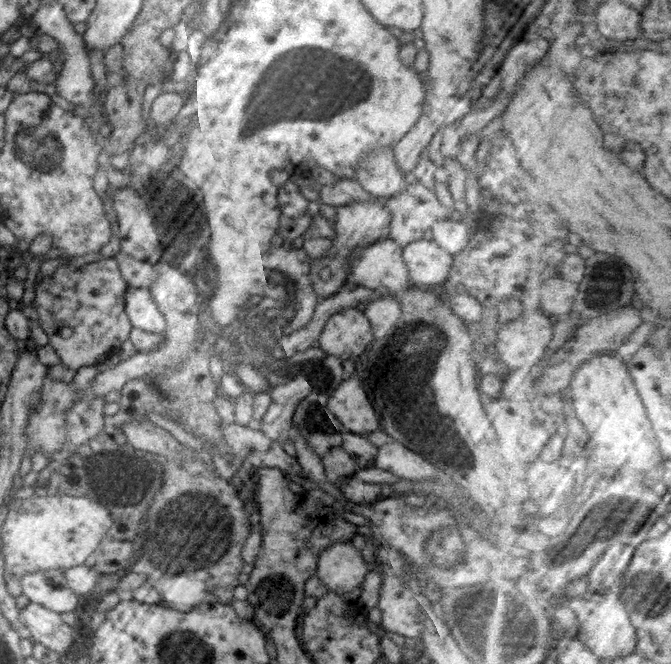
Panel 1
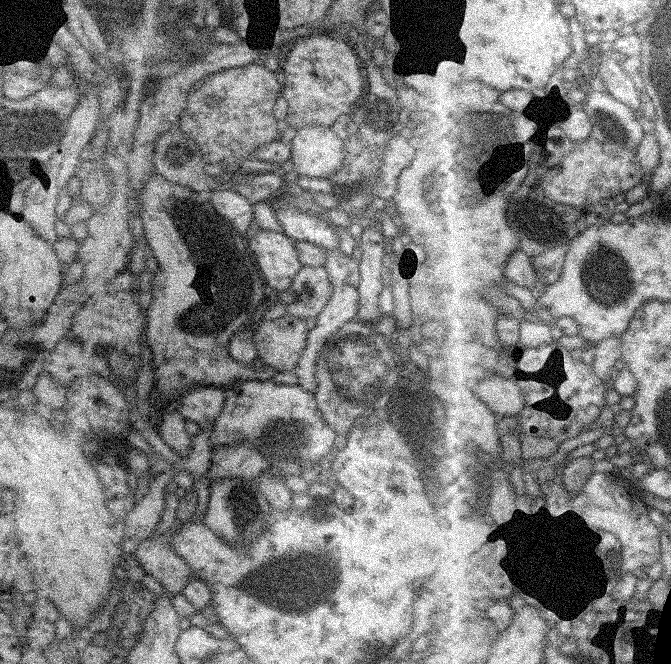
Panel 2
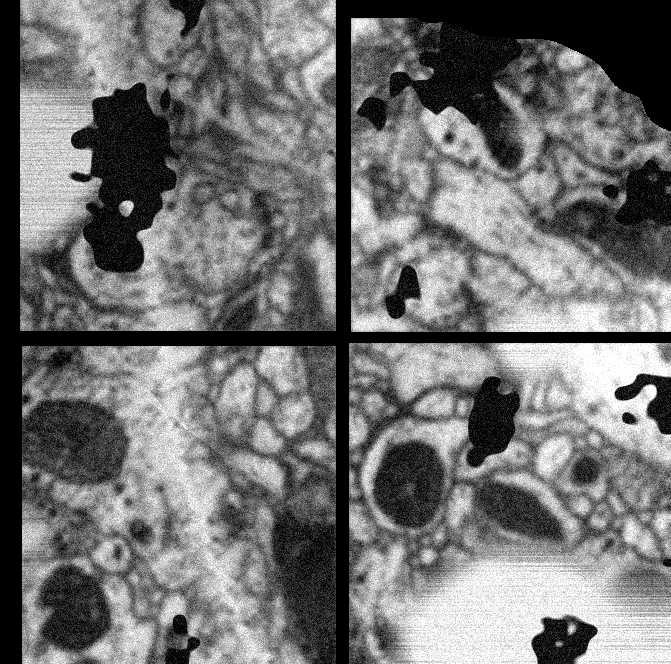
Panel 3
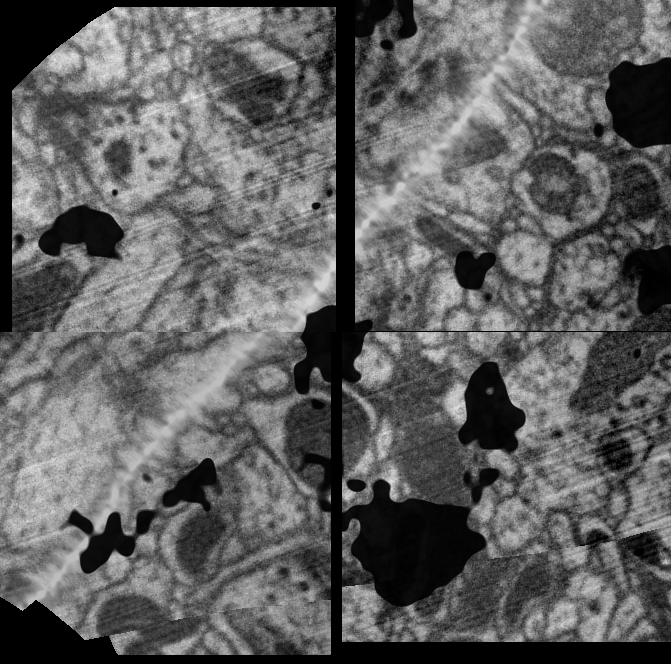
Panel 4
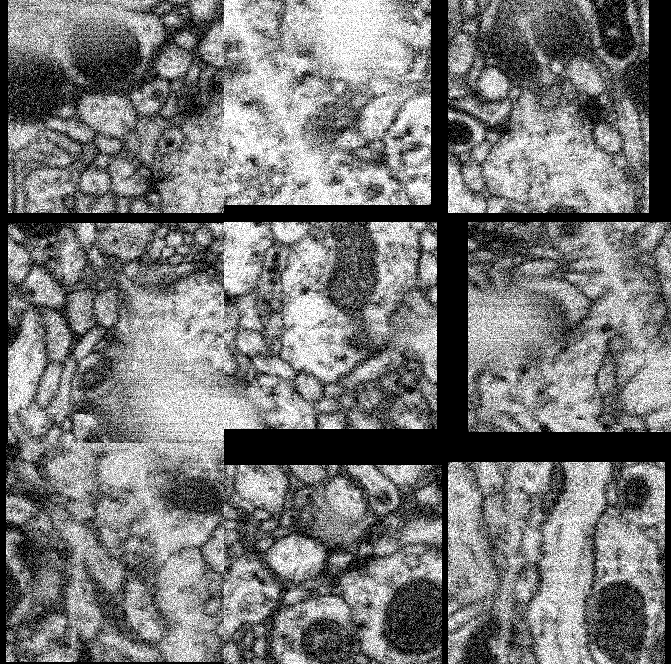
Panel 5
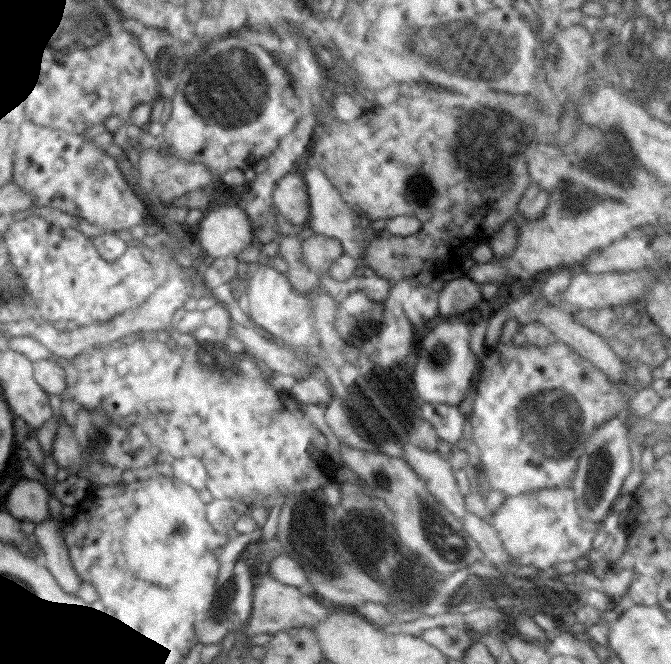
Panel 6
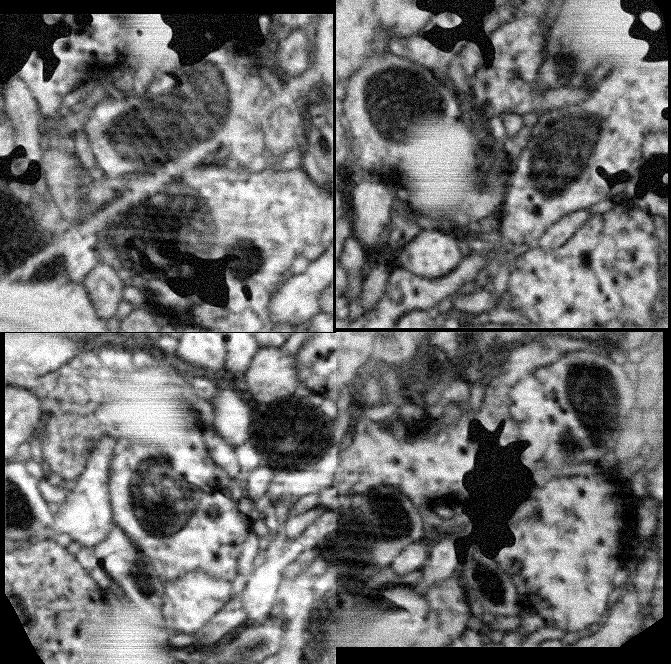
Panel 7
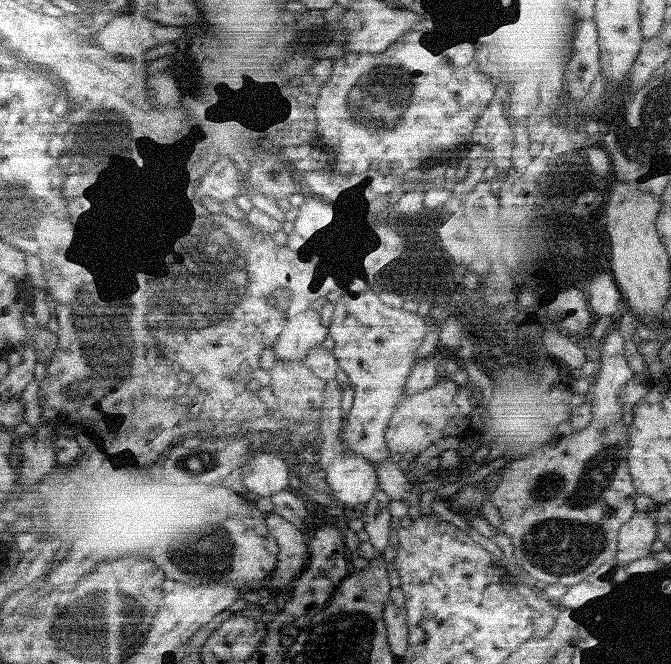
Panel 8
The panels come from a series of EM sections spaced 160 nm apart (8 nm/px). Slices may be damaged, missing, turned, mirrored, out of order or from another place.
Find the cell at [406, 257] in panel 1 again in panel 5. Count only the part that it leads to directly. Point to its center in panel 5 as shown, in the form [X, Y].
[171, 64]

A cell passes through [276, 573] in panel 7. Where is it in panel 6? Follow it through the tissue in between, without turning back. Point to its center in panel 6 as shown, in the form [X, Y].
[434, 470]

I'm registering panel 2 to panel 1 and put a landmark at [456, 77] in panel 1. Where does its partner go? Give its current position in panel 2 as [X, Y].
[149, 580]

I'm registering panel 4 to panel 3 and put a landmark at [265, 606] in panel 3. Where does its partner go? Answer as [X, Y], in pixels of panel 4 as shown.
[494, 522]

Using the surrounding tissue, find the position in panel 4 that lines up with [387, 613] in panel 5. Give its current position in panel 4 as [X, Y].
[490, 167]

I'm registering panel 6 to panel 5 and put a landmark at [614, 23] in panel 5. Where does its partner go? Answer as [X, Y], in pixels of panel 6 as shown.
[402, 483]

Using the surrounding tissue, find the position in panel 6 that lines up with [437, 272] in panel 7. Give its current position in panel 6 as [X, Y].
[228, 257]

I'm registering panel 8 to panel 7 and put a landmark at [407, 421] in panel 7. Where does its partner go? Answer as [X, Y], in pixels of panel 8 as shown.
[482, 372]

